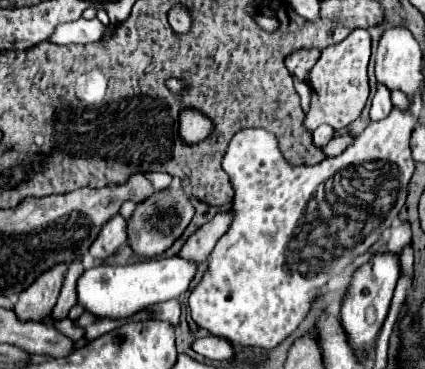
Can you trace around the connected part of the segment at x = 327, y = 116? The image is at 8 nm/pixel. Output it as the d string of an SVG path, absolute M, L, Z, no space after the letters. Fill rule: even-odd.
M356 28L350 32L348 38L344 38L340 44L326 46L322 50L320 60L314 64L308 76L310 86L310 110L306 114L306 128L316 130L320 124L330 124L334 130L346 128L350 122L354 122L370 94L368 88L368 60L370 60L370 34L364 28ZM338 104L344 104L338 108Z

